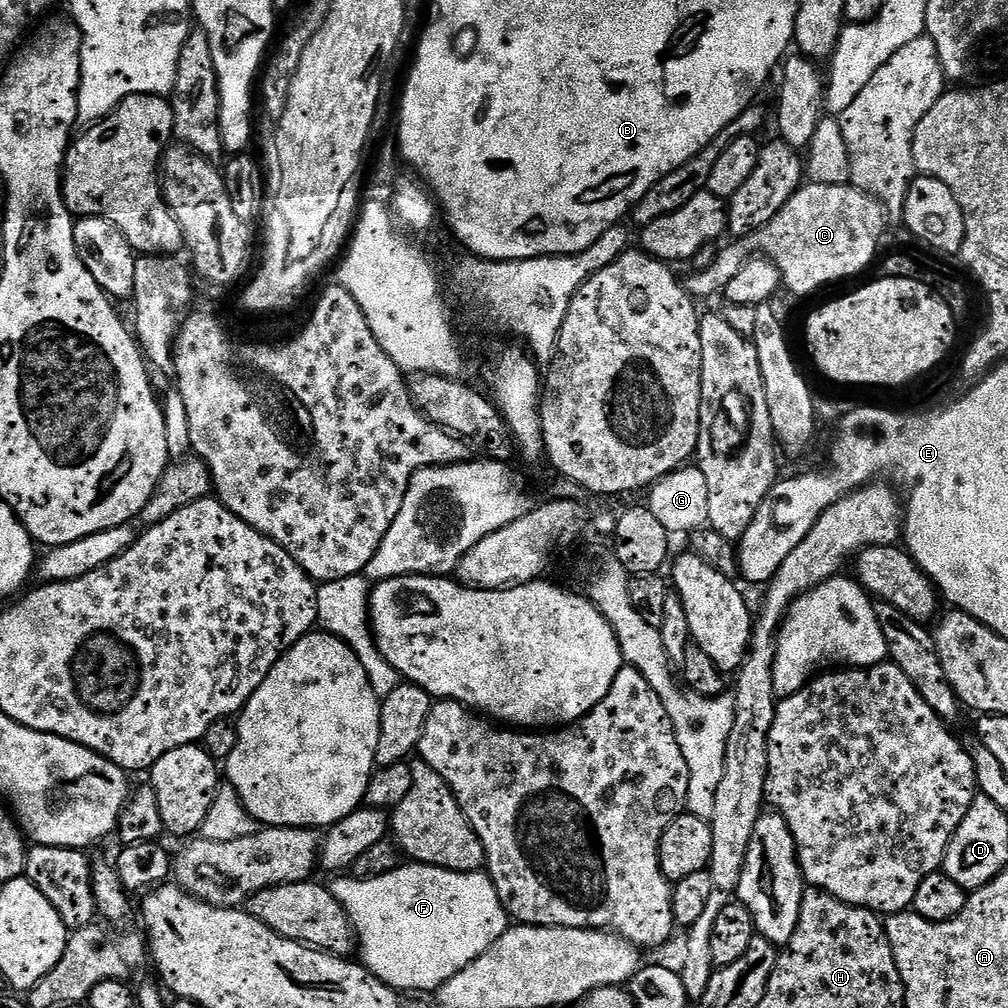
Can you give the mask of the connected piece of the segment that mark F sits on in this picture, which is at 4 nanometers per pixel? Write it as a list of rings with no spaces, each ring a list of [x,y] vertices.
[[[401,863],[400,867],[369,880],[358,880],[351,874],[340,874],[331,881],[334,898],[344,907],[352,923],[358,956],[368,971],[391,988],[405,994],[435,993],[458,970],[470,966],[510,926],[510,917],[498,898],[492,879],[483,871],[451,872],[429,864]]]

